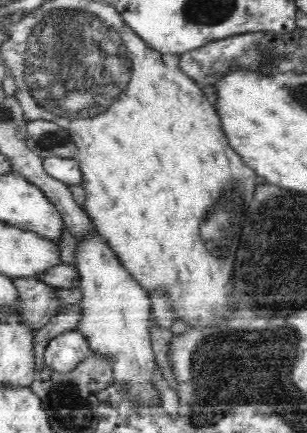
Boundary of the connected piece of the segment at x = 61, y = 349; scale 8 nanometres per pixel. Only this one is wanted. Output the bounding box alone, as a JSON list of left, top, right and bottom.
[44,329,89,372]

